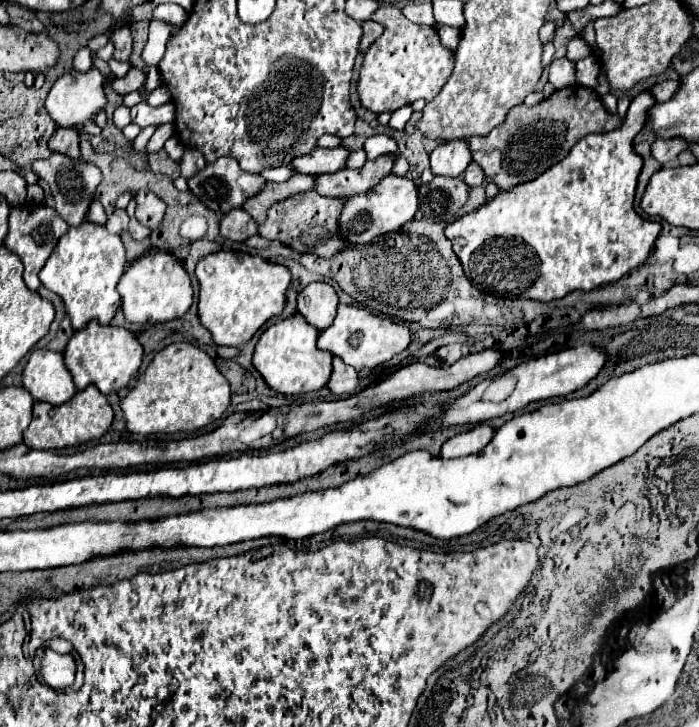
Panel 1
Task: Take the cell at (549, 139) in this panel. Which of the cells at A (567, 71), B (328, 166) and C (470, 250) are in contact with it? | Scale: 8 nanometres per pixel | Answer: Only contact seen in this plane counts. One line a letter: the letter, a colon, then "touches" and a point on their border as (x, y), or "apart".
A: touches (566, 87)
B: apart
C: touches (563, 158)

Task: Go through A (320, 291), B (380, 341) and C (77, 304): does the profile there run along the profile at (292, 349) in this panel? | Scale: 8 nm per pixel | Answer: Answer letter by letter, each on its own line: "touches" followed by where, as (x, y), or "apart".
A: touches (308, 322)
B: touches (321, 348)
C: apart

